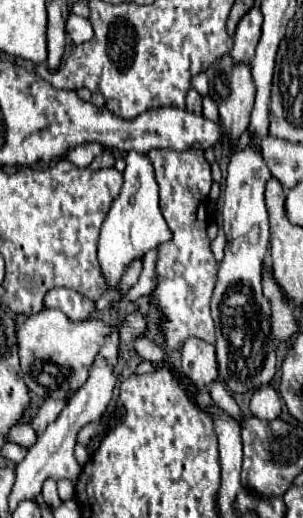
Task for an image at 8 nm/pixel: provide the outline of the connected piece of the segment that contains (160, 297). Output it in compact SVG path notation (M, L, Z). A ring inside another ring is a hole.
M152 150L148 158L156 170L156 182L160 186L160 208L174 234L174 238L158 248L158 288L154 290L154 302L164 314L164 338L168 350L178 350L186 338L202 338L204 342L216 342L216 326L210 316L210 296L216 284L218 262L210 250L206 236L206 200L212 186L210 164L202 150Z

